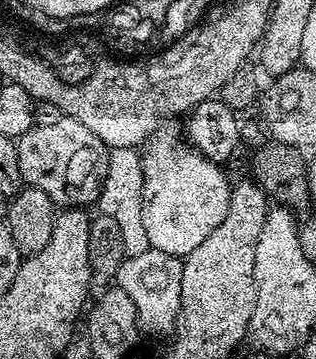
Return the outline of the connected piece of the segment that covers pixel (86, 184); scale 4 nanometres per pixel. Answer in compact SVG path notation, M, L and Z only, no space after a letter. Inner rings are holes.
M64 118L54 125L30 127L17 140L17 161L28 187L41 189L59 209L87 209L98 204L109 169L109 148L81 121Z

